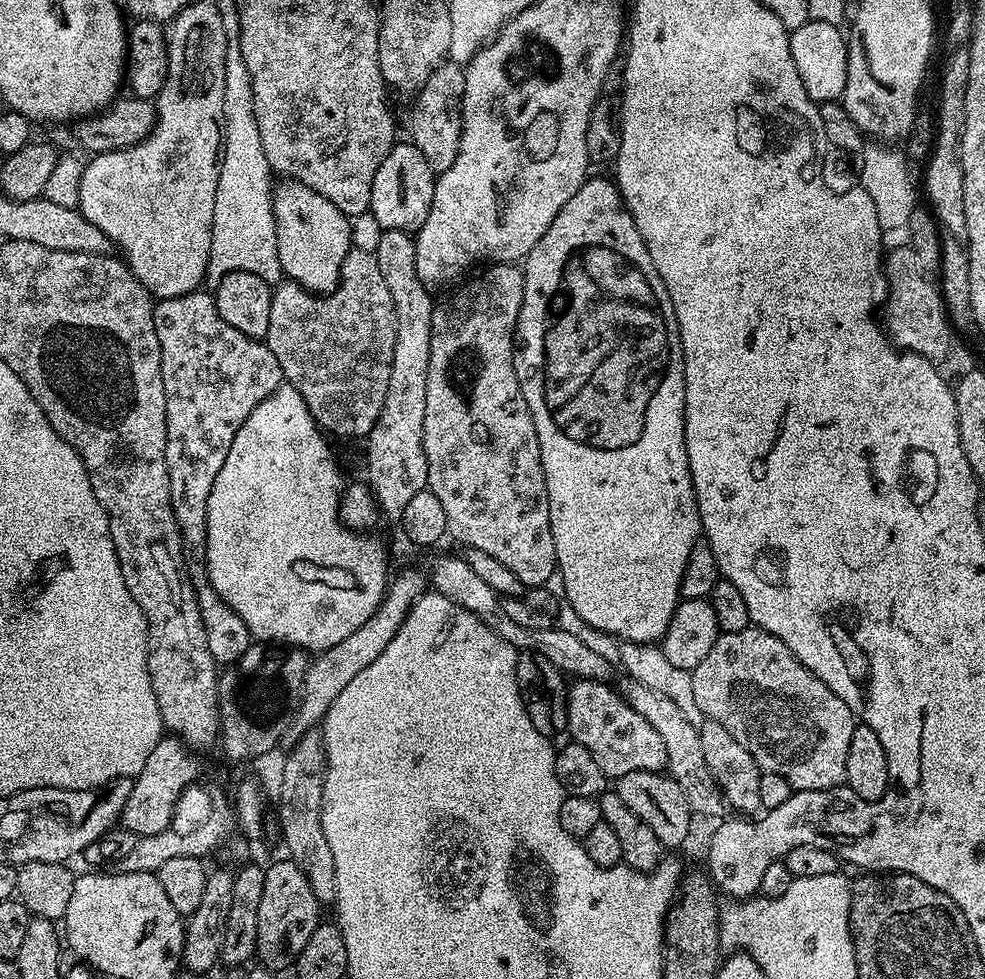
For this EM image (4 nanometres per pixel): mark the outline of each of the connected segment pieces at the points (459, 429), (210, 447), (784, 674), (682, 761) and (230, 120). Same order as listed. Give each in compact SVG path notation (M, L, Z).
M519 263L492 264L485 267L481 276L476 276L465 288L460 288L449 300L435 305L432 310L430 326L430 362L426 370L426 418L424 419L424 453L428 463L427 491L433 492L442 502L442 510L446 510L448 532L456 535L468 548L477 548L496 558L498 562L512 570L528 588L544 586L547 579L558 571L556 563L556 547L554 534L550 530L550 506L546 490L546 474L542 470L542 454L538 446L538 430L534 430L534 418L530 418L530 406L526 406L526 398L522 398L522 390L518 386L518 378L514 374L514 333L518 314L522 310L524 297L524 269Z
M197 290L187 292L174 298L155 301L154 330L160 343L160 361L162 362L162 382L166 394L166 470L170 478L170 502L174 510L174 518L180 527L180 539L184 541L187 552L186 567L188 579L196 590L198 606L202 614L202 622L206 630L206 643L210 645L210 654L217 665L233 664L242 659L248 652L253 638L246 630L242 618L228 604L223 604L216 591L208 581L208 570L201 555L206 538L206 502L210 498L210 486L214 486L214 478L218 478L218 470L222 470L222 462L226 462L226 454L230 454L230 442L234 442L234 434L238 434L238 426L250 418L250 410L262 402L280 387L282 373L278 366L278 358L268 348L263 339L242 334L242 330L234 330L222 314L218 314L216 297L211 291Z
M749 626L737 632L721 632L714 642L714 646L710 646L710 654L706 654L706 658L702 658L702 662L698 662L698 666L692 669L691 673L694 682L692 702L695 711L704 712L700 714L709 720L722 722L722 726L726 726L726 730L730 730L730 734L734 734L734 738L738 738L738 742L742 742L742 746L746 746L746 750L750 750L750 754L756 765L760 767L761 773L769 772L781 775L789 783L792 790L809 794L824 792L827 788L836 788L839 784L843 785L847 781L846 754L850 754L850 738L854 738L854 730L858 723L854 709L846 706L846 702L842 702L842 698L838 698L838 694L834 694L830 690L830 686L826 686L826 682L822 682L817 676L810 674L804 666L797 662L781 640L775 640L770 633L755 626Z
M627 674L621 675L618 691L625 702L662 737L662 743L666 745L667 771L676 779L678 786L682 786L682 794L686 794L686 802L692 807L693 813L700 816L716 816L720 811L725 811L726 801L723 792L716 784L716 779L710 774L710 766L706 766L706 758L702 754L702 742L700 730L695 723L688 721L689 713L679 708L676 701L669 698L664 692L654 690L642 682L635 680Z
M232 42L226 50L222 155L210 242L210 268L213 273L246 270L267 277L268 272L277 271L276 223L272 209L274 180L268 177L268 172L270 173L270 165L264 155L254 114L250 70L244 61L241 45Z

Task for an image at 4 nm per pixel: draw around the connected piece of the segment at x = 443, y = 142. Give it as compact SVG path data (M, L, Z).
M451 62L445 63L443 66L436 69L431 76L428 77L427 84L423 85L422 91L419 93L418 99L420 101L416 104L416 113L412 116L412 136L411 139L414 141L416 148L422 150L422 154L426 158L426 162L430 162L432 171L439 174L444 172L448 167L456 161L456 155L460 149L460 104L464 101L464 68L461 65L454 64Z

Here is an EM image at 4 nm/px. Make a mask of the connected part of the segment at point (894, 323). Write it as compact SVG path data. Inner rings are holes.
M909 247L887 249L882 263L883 279L886 281L886 295L882 301L882 309L884 308L882 324L888 339L897 348L912 352L921 360L929 362L943 360L950 351L954 329L940 288L933 281L922 278L922 273L914 262L912 249Z

